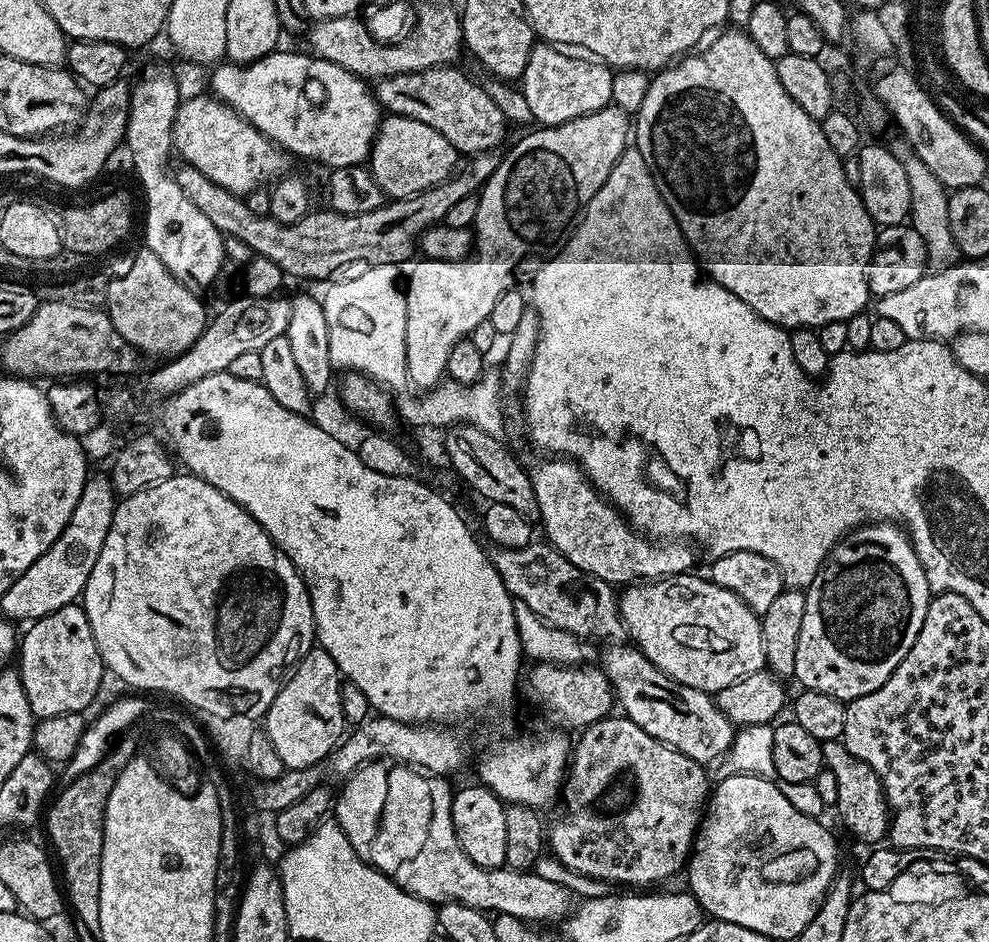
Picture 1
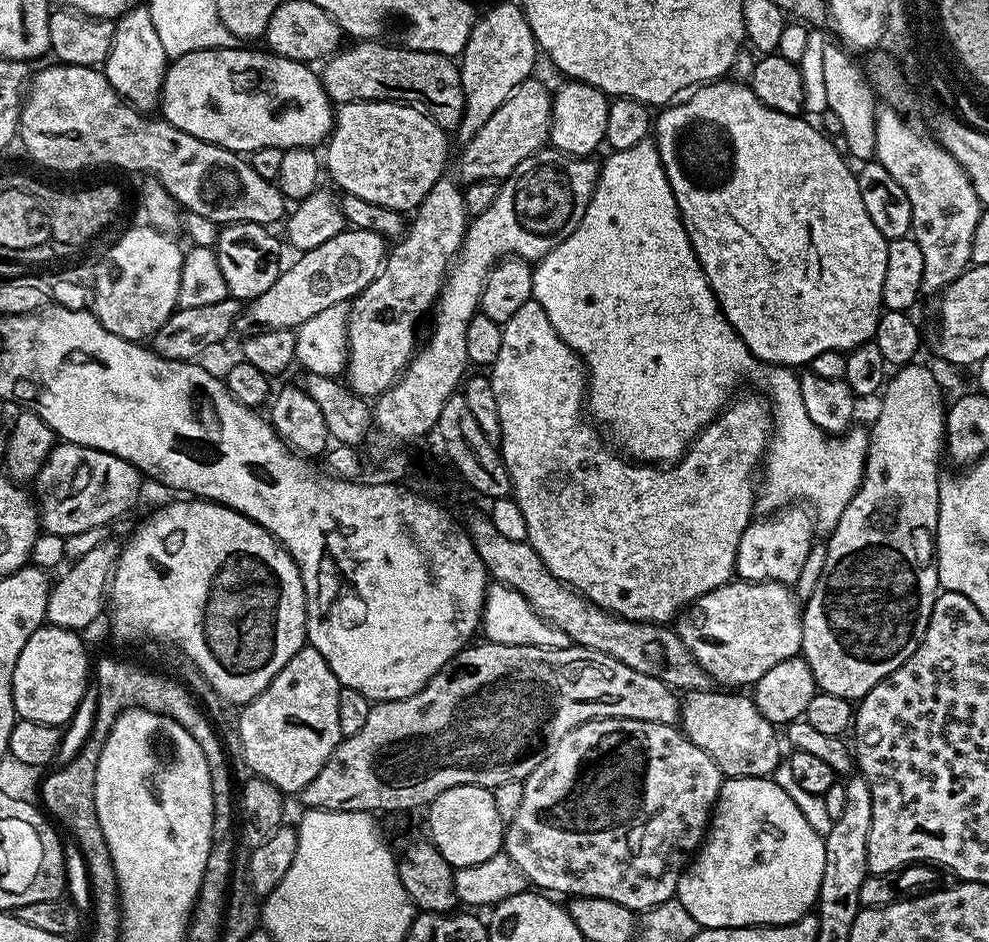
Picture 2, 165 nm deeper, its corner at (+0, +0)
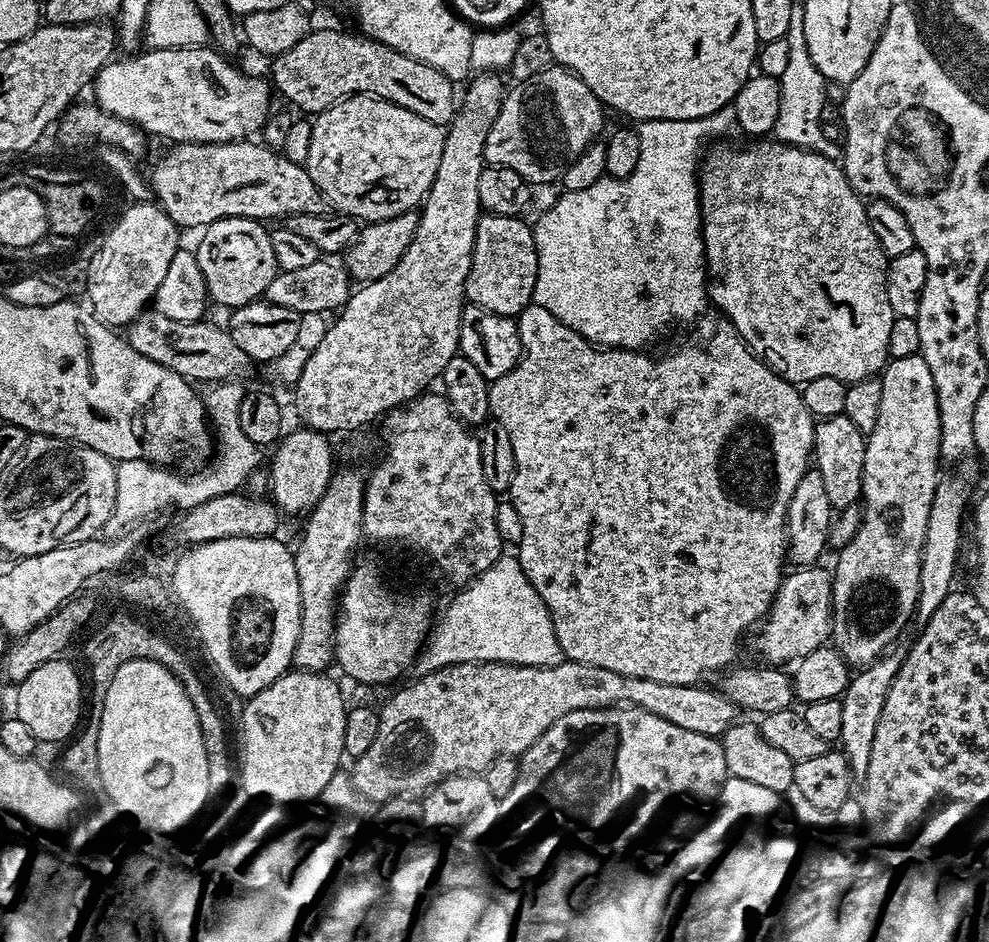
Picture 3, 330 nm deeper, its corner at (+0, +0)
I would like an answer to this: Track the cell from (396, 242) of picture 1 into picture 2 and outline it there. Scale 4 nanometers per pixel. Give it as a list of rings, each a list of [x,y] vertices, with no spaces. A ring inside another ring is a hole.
[[[537,78],[524,80],[513,90],[510,98],[490,114],[490,119],[474,138],[463,145],[460,161],[456,164],[455,175],[461,185],[490,180],[503,181],[518,166],[518,162],[526,162],[530,154],[540,151],[549,143],[548,127],[552,124],[552,96],[544,89],[544,84]]]

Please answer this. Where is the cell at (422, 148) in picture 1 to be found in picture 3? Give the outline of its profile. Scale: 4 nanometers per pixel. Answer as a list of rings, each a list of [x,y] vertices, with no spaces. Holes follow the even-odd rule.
[[[349,96],[346,100],[339,100],[337,104],[330,106],[325,112],[319,113],[312,120],[310,154],[308,155],[306,167],[310,178],[314,178],[314,186],[318,186],[318,190],[322,190],[322,194],[328,200],[329,205],[337,213],[353,217],[360,222],[375,222],[386,218],[394,218],[400,216],[403,212],[413,211],[427,196],[430,186],[434,182],[434,174],[438,174],[438,162],[442,162],[444,133],[445,129],[441,125],[430,122],[402,106],[391,104],[389,100],[378,100],[375,96]]]

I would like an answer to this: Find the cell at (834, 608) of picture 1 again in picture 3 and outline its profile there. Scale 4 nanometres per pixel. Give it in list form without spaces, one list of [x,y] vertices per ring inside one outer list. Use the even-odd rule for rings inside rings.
[[[919,354],[889,359],[882,369],[880,381],[882,402],[878,406],[878,422],[874,422],[874,430],[866,436],[866,462],[862,470],[864,517],[851,542],[839,549],[837,556],[840,557],[832,572],[830,640],[852,666],[863,666],[883,656],[903,634],[904,627],[913,623],[920,589],[922,546],[930,522],[930,502],[934,502],[936,482],[942,475],[938,394],[934,390],[934,374],[930,366],[926,366]]]

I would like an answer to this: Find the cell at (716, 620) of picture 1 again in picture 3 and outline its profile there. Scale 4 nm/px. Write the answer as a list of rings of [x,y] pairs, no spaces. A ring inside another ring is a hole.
[[[800,566],[789,571],[780,581],[780,589],[772,603],[772,608],[759,625],[756,636],[756,652],[761,661],[772,666],[787,665],[787,660],[798,662],[806,654],[825,647],[832,635],[832,572],[821,566]]]

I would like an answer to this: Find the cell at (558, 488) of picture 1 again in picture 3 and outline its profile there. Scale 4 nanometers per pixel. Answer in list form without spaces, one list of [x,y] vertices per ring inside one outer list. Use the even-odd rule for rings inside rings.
[[[531,303],[518,317],[520,326],[520,346],[522,355],[519,362],[508,371],[502,374],[502,378],[491,381],[488,385],[488,410],[491,419],[502,422],[506,434],[510,434],[510,443],[514,446],[514,462],[516,473],[514,482],[510,489],[510,503],[518,510],[518,518],[522,518],[522,538],[518,545],[520,565],[526,574],[528,581],[534,586],[534,590],[542,598],[542,602],[548,608],[548,613],[554,626],[554,634],[558,638],[558,646],[562,646],[562,654],[565,661],[573,660],[579,664],[598,666],[602,670],[614,670],[614,674],[622,674],[630,678],[650,678],[650,682],[670,682],[671,684],[700,684],[703,676],[711,672],[719,673],[729,666],[737,663],[736,655],[740,652],[740,639],[744,636],[747,628],[755,629],[763,621],[772,608],[776,592],[780,589],[780,581],[786,575],[786,557],[788,555],[788,507],[790,498],[794,498],[794,490],[798,490],[798,482],[802,482],[802,474],[808,471],[810,461],[813,459],[812,443],[816,433],[816,424],[810,410],[800,397],[800,388],[784,380],[780,374],[769,368],[757,353],[753,352],[743,338],[738,335],[731,324],[724,322],[722,326],[709,338],[705,344],[680,344],[661,356],[647,356],[649,353],[644,350],[633,350],[630,348],[605,348],[590,343],[582,338],[570,326],[558,322],[550,310],[543,308],[541,304]]]

